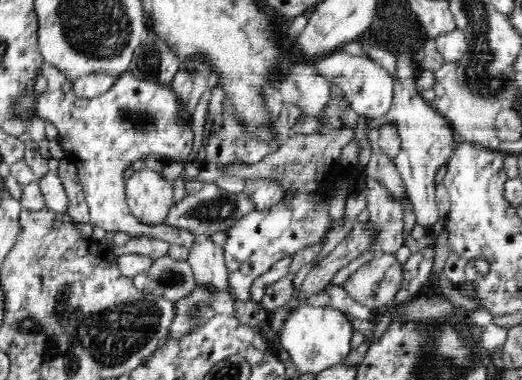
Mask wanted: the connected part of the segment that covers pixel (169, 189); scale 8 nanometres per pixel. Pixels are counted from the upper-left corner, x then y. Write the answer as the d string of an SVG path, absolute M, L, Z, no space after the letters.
M145 167L125 181L126 203L138 221L145 225L161 225L173 205L173 186L157 172Z

